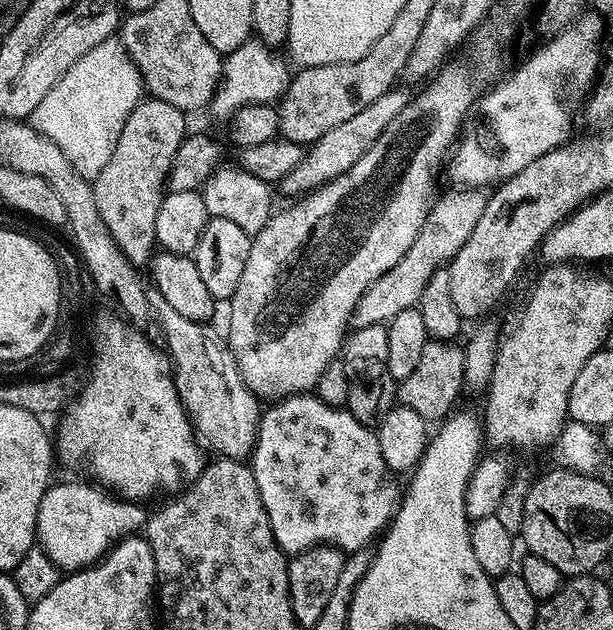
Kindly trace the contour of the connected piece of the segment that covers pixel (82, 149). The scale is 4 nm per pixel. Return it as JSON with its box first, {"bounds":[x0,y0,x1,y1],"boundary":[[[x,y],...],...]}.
{"bounds":[28,38,143,182],"boundary":[[[109,38],[88,50],[63,73],[56,86],[40,98],[40,106],[32,110],[28,120],[44,138],[64,150],[64,158],[72,162],[84,179],[93,182],[102,165],[112,158],[112,150],[116,150],[116,142],[120,142],[120,130],[124,130],[128,114],[132,114],[143,96],[142,76],[126,47],[121,39]]]}

